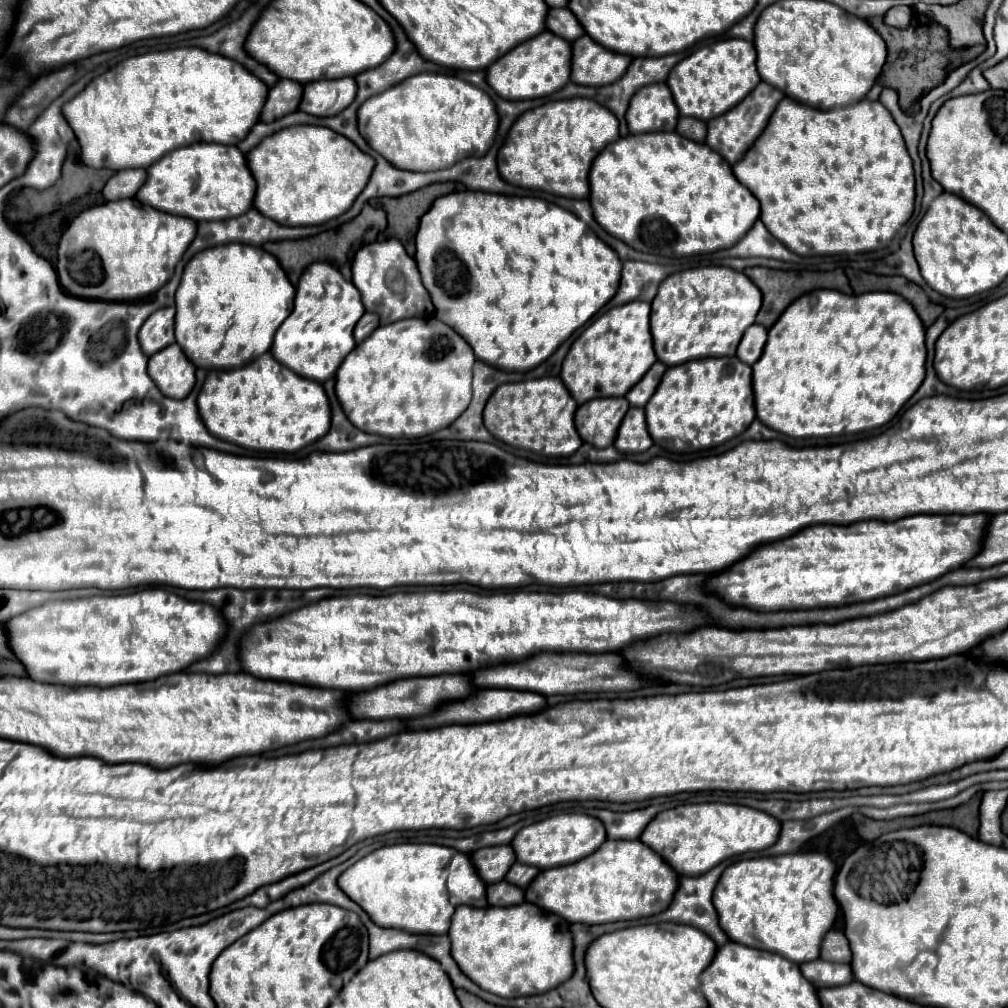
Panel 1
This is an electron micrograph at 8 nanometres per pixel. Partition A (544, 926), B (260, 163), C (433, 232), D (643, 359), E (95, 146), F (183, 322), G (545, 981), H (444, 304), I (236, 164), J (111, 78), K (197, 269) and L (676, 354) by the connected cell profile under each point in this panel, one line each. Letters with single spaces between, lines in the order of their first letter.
A G
B
C H
D
E J
F K
I
L

